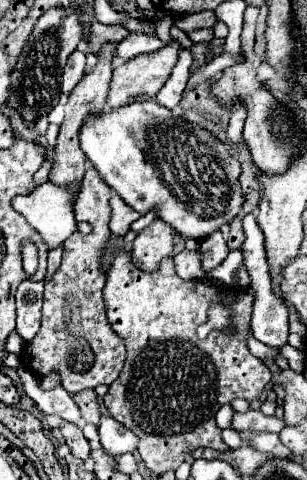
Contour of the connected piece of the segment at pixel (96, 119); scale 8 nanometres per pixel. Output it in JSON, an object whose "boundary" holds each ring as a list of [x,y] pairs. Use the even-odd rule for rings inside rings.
{"boundary":[[[135,100],[123,108],[113,108],[89,116],[79,130],[79,142],[85,156],[93,162],[99,176],[139,214],[157,208],[163,222],[175,228],[185,238],[203,240],[225,222],[231,222],[243,204],[241,186],[237,182],[241,174],[241,164],[233,158],[231,148],[219,142],[211,132],[183,122],[177,114],[153,100]]]}

